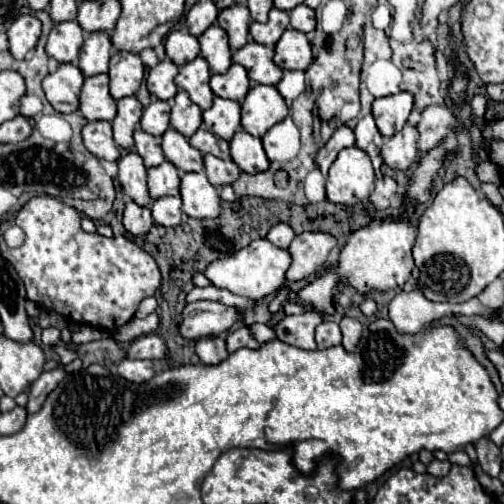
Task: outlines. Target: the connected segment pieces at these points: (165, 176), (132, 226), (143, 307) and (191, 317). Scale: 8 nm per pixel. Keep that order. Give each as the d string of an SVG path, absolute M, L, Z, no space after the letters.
M164 161L162 165L148 169L148 191L152 199L160 199L166 195L178 197L180 195L178 187L180 187L180 175L170 161Z
M134 201L126 203L124 227L126 227L128 233L132 233L132 235L146 235L152 225L154 225L154 221L152 221L152 215L150 215L148 207L140 207Z
M155 297L145 298L140 303L140 305L135 313L135 317L139 318L139 319L143 319L146 316L148 316L149 314L155 312L157 309L157 306L158 306L158 304L157 304Z
M196 301L184 307L180 321L180 335L198 341L200 337L216 337L228 331L240 313L216 301Z

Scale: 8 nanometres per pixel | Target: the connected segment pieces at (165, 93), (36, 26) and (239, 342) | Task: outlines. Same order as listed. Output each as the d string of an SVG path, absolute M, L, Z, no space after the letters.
M164 59L160 61L156 67L150 69L148 73L148 81L146 81L146 87L152 95L156 95L158 99L162 101L168 101L176 95L178 87L174 83L174 77L178 73L178 67L170 61L170 59Z
M22 15L18 17L10 29L8 29L8 51L12 53L14 59L24 59L30 49L36 47L38 37L40 37L40 21L32 15Z
M242 325L240 329L232 331L228 337L226 337L226 347L228 347L228 353L234 353L242 347L248 347L248 349L260 349L262 343L258 343L254 339L254 335L250 333L250 329L246 325Z

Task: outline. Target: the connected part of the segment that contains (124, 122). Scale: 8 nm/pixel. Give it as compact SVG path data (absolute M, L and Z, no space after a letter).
M124 97L118 101L118 115L112 121L112 129L114 129L114 141L118 147L122 149L130 149L134 147L134 127L138 125L142 117L142 105L136 97Z

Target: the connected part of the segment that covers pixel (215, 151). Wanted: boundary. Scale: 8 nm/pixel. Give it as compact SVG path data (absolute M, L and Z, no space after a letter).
M200 127L190 139L190 145L202 153L210 153L210 155L216 155L220 159L228 159L230 157L230 147L228 147L228 141L216 137L214 133L210 133L208 129Z

